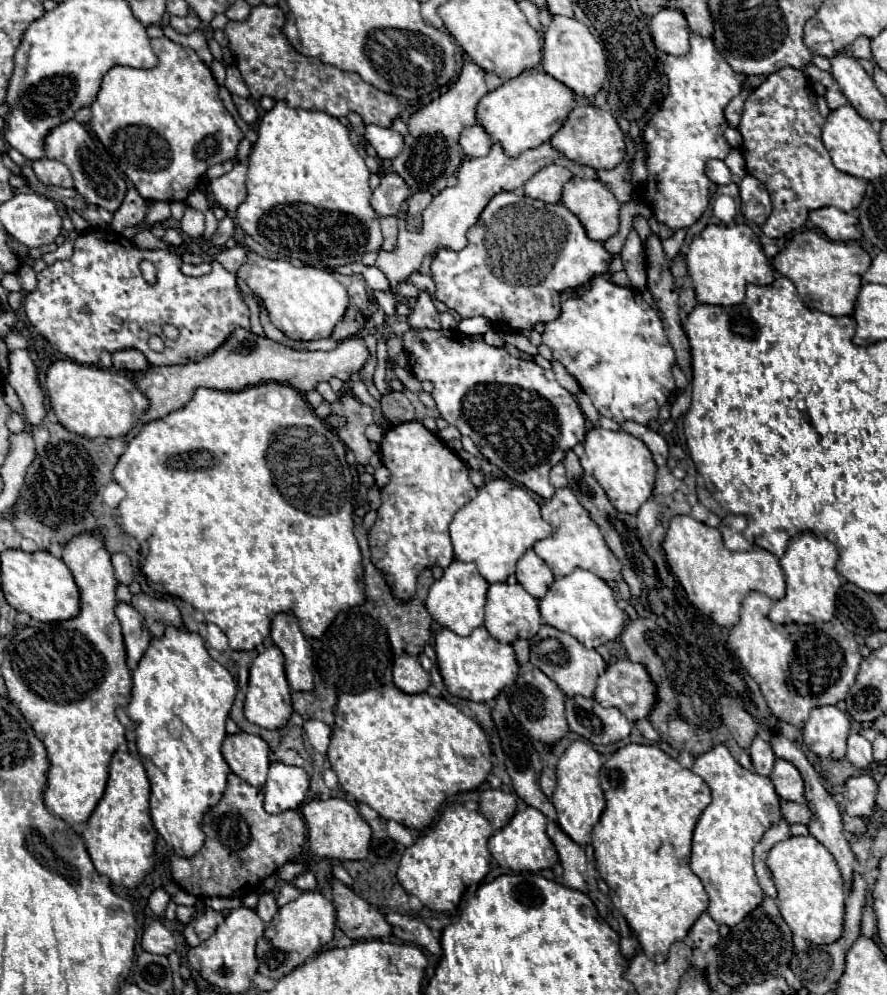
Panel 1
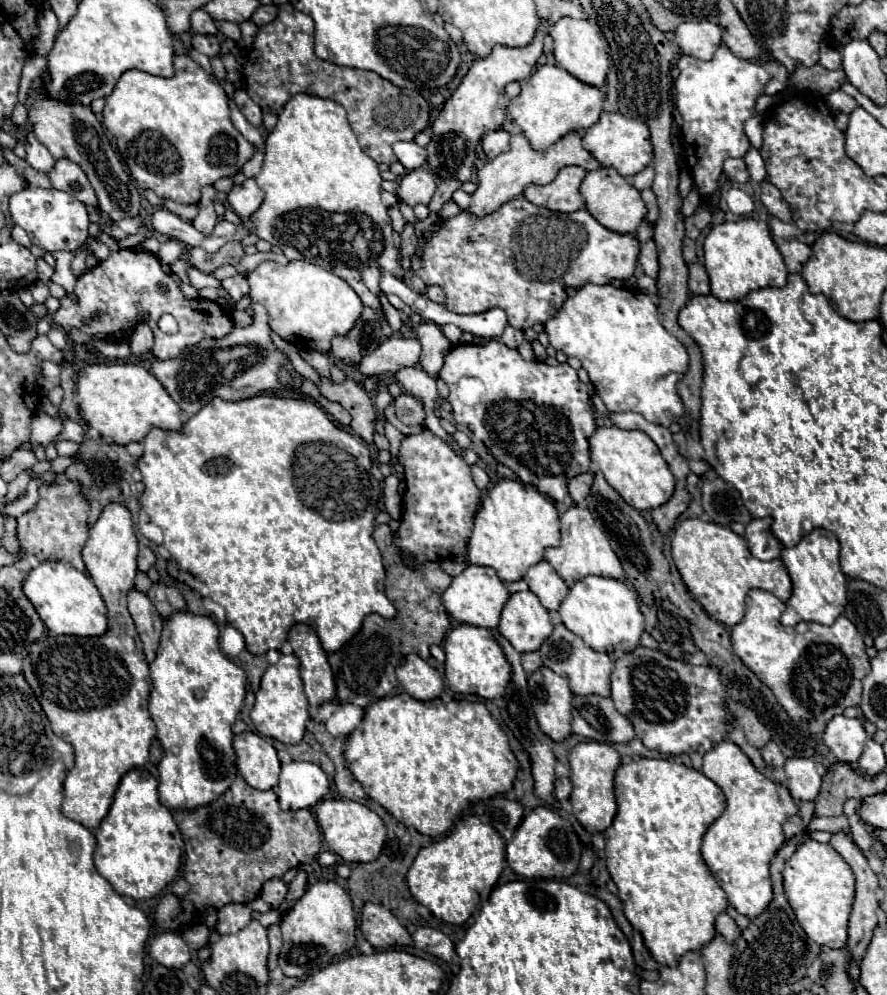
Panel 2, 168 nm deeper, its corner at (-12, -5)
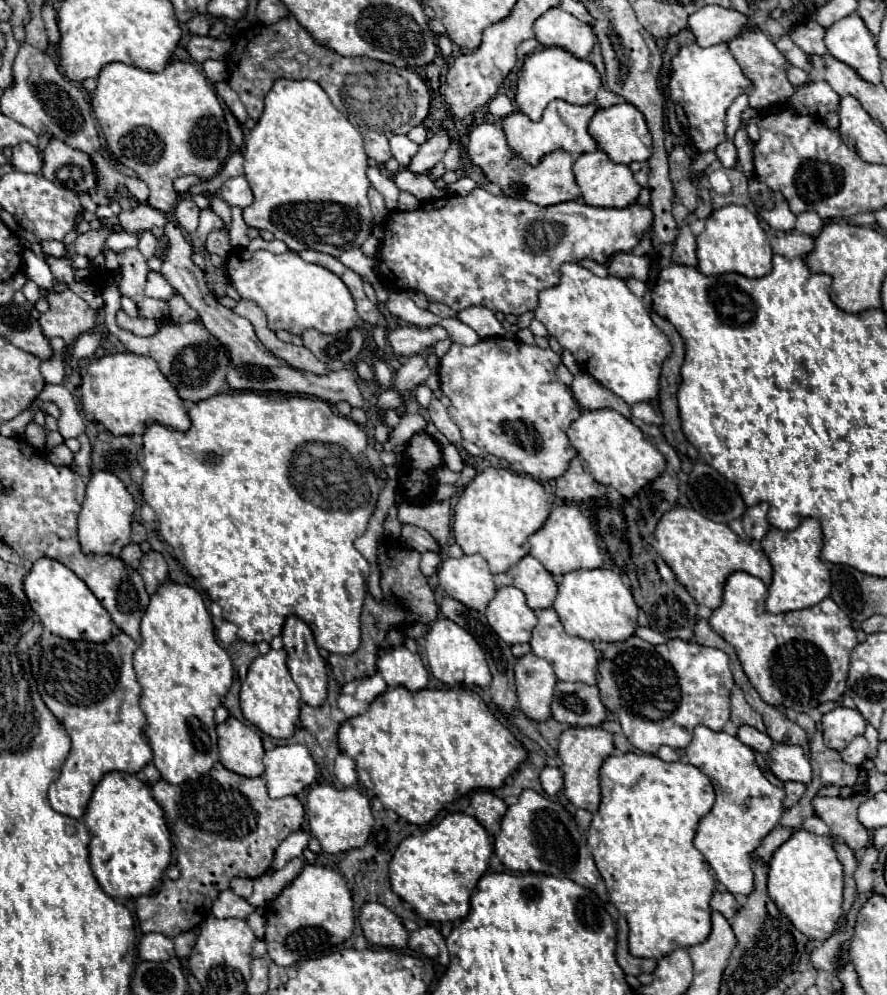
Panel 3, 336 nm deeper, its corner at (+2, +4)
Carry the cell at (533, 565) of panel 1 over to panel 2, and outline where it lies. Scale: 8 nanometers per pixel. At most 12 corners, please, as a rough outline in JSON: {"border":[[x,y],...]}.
{"border":[[547,560],[523,580],[547,610],[557,610],[569,592]]}

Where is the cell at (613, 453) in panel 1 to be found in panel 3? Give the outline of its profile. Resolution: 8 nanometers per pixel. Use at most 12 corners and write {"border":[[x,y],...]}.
{"border":[[583,411],[567,437],[593,479],[631,499],[665,471],[637,425]]}

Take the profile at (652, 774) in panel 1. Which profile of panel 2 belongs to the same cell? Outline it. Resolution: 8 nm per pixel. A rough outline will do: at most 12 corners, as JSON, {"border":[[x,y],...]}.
{"border":[[679,760],[614,776],[605,862],[673,968],[727,896],[701,858],[723,790]]}

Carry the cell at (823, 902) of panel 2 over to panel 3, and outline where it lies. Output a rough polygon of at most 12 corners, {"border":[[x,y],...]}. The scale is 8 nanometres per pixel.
{"border":[[795,831],[769,863],[769,897],[809,939],[843,915],[827,837]]}

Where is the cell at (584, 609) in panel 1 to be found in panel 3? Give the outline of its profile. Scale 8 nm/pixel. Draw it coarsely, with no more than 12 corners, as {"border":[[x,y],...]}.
{"border":[[571,571],[553,603],[569,635],[625,641],[639,607],[617,571]]}

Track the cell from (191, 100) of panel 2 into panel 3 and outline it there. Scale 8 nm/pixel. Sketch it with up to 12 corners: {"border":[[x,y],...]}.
{"border":[[109,63],[91,107],[109,151],[171,213],[231,141],[193,63]]}

